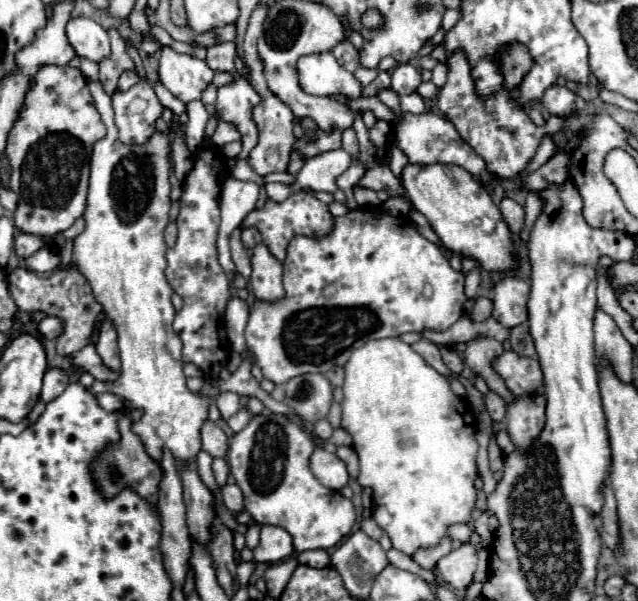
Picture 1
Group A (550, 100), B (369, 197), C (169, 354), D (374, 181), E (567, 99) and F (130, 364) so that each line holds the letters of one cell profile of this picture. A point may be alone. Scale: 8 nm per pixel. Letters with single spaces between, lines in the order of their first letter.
A E
B
C F
D

